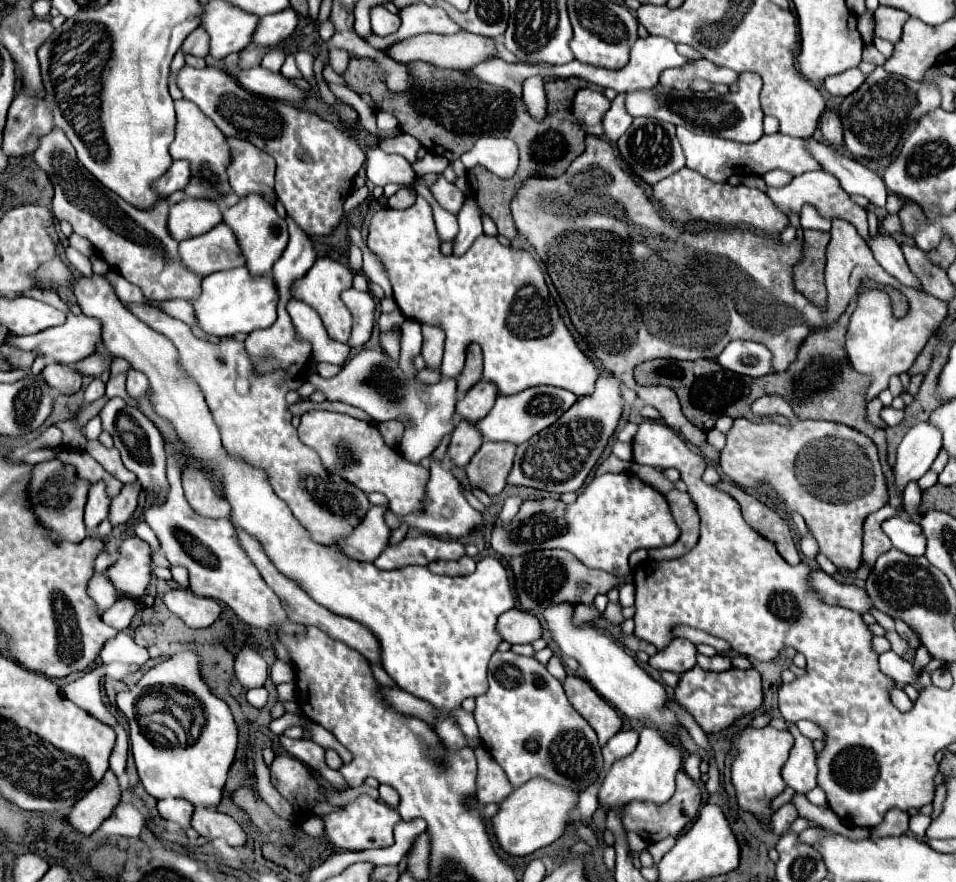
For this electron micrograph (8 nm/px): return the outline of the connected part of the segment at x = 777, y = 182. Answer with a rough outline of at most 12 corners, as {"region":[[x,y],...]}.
{"region":[[769,170],[765,178],[767,186],[781,188],[781,180],[791,180],[783,170]]}

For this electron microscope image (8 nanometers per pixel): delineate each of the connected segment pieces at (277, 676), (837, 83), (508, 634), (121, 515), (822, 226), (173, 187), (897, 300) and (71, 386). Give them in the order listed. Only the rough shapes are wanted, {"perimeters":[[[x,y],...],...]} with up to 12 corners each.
{"perimeters":[[[277,660],[271,666],[275,684],[295,682],[295,670]],[[859,68],[825,78],[833,96],[849,96],[865,80]],[[513,608],[499,618],[499,634],[509,644],[541,638],[541,622]],[[141,482],[123,484],[111,502],[109,520],[125,524],[137,508]],[[815,206],[801,208],[803,228],[829,232],[831,220],[823,218]],[[175,160],[153,184],[169,196],[189,184],[189,162]],[[885,286],[893,300],[893,314],[907,316],[909,302],[901,292]],[[49,362],[43,378],[57,392],[75,394],[81,374],[73,366]]]}

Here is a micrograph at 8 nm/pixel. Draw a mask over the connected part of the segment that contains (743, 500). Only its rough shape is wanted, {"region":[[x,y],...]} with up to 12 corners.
{"region":[[733,482],[731,492],[749,526],[773,542],[777,552],[799,564],[801,556],[785,520]]}

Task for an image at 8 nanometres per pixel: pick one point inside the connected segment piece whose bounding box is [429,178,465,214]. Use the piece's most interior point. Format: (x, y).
(447, 195)

